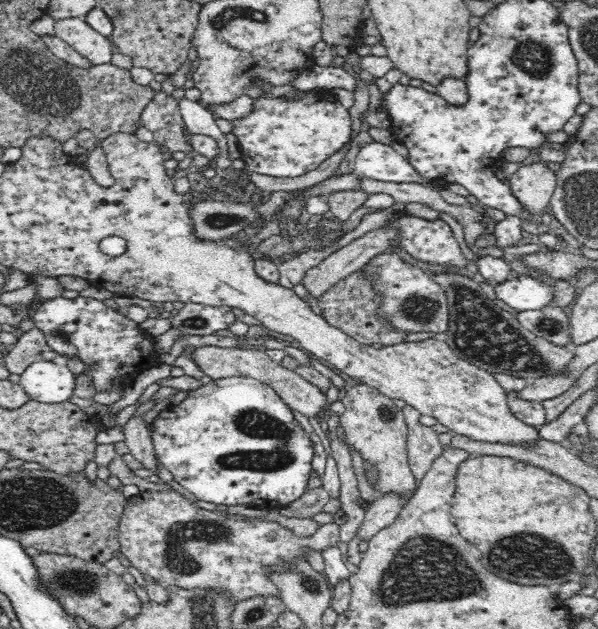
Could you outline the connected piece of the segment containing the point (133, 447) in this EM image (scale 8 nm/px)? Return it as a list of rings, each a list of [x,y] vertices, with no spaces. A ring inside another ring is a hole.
[[[138,412],[124,426],[124,442],[133,458],[140,462],[142,469],[148,469],[151,475],[159,476],[158,460],[150,436],[149,426],[139,418],[142,414]]]

